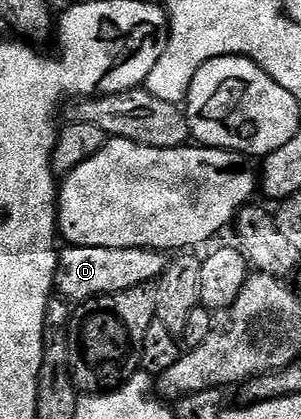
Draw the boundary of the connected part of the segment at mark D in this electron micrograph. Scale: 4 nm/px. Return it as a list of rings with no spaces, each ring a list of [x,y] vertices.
[[[68,245],[59,252],[56,261],[56,285],[54,291],[59,298],[68,300],[69,304],[87,303],[89,299],[96,299],[100,295],[117,295],[135,287],[155,284],[160,276],[163,275],[164,270],[168,268],[169,262],[169,256],[165,252],[151,251],[145,247],[98,249],[97,247],[74,247]]]

